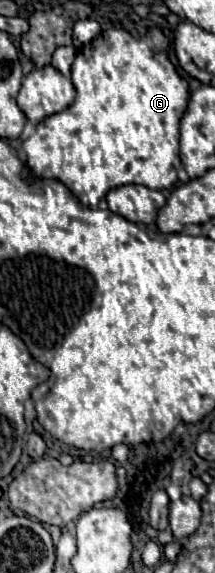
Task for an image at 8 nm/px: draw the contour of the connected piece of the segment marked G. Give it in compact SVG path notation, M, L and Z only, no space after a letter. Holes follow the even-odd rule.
M107 29L107 31L99 33L89 45L85 45L83 49L79 49L79 51L77 51L77 57L75 57L75 63L73 63L73 69L71 69L71 71L73 71L73 85L75 85L75 89L77 89L75 101L73 101L67 109L63 109L63 111L59 111L59 113L47 117L47 119L41 121L41 123L37 123L35 133L33 133L31 137L27 137L27 139L23 141L23 145L21 145L21 151L25 153L25 167L29 169L29 175L35 177L35 179L57 179L57 181L61 181L61 183L79 199L79 203L83 201L83 203L85 203L87 207L91 207L91 209L95 209L97 203L99 203L111 189L121 187L121 185L137 183L137 185L145 185L145 187L157 189L157 191L161 191L161 189L171 189L171 185L177 183L177 171L181 169L181 159L179 159L179 119L181 119L181 115L183 115L183 111L185 111L185 107L187 107L189 93L187 93L187 81L175 71L173 63L171 63L169 57L167 57L167 49L169 49L169 39L167 39L159 29L151 29L151 31L147 33L147 37L141 39L141 41L135 39L133 35L129 35L129 33L123 31L123 29ZM151 49L161 49L161 53L155 55Z

